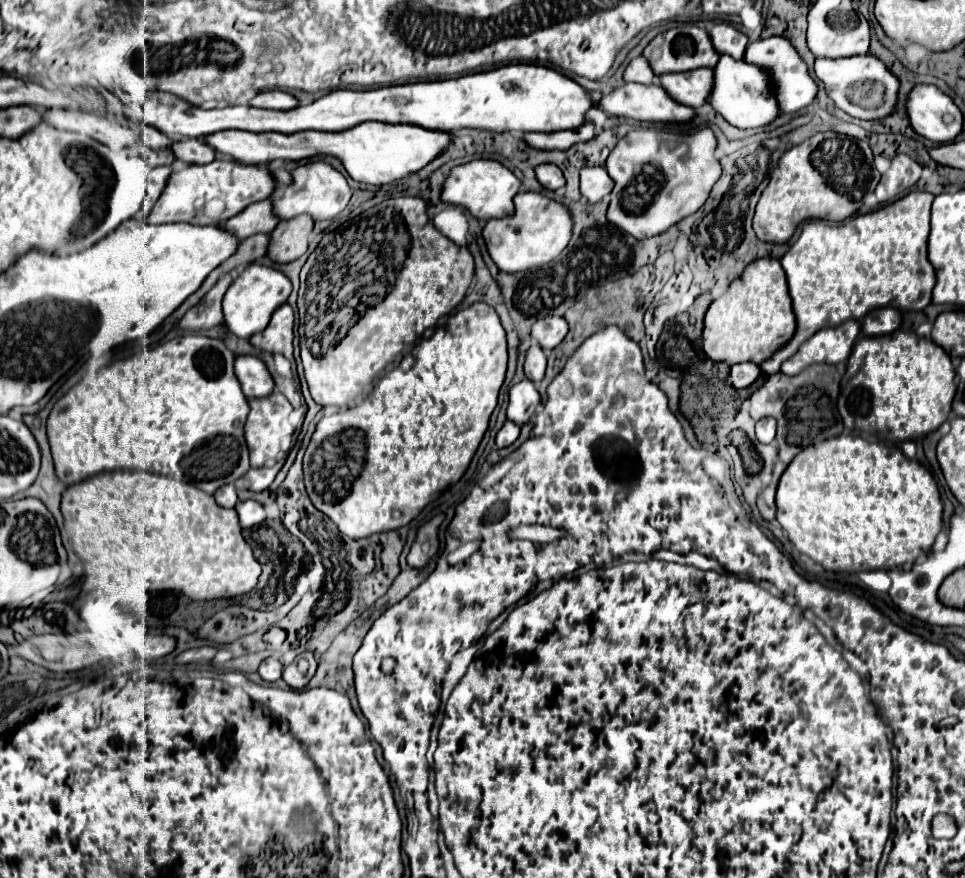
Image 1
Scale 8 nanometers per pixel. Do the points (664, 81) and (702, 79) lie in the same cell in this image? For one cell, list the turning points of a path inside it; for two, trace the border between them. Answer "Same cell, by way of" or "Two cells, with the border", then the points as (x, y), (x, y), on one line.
Same cell, by way of (684, 89)

